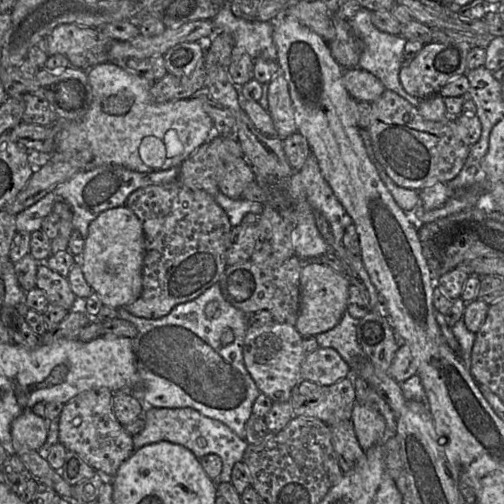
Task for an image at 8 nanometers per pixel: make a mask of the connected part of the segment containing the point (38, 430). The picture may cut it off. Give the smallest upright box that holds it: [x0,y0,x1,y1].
[11,409,49,453]

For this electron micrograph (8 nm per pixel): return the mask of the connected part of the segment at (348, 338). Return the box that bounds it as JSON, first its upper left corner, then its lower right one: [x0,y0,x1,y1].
[315,311,366,370]

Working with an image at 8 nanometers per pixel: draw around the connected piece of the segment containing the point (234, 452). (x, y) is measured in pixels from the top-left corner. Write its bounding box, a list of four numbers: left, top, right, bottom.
[132,408,248,483]

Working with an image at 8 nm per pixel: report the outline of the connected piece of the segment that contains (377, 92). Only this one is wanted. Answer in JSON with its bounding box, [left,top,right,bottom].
[343,67,386,103]

